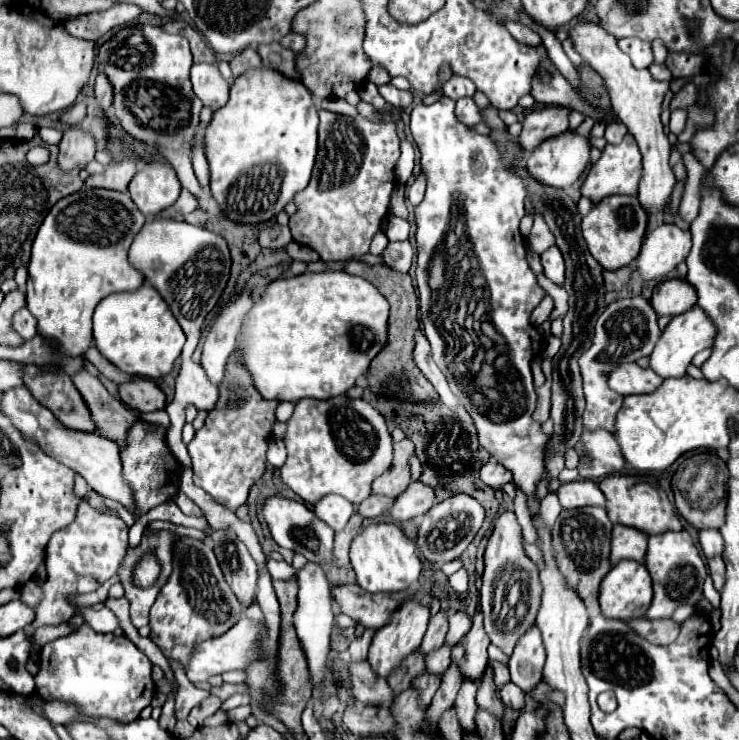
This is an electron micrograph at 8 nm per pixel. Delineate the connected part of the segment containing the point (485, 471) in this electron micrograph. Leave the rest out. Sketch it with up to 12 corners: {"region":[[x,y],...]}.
{"region":[[489,461],[481,467],[481,481],[493,489],[511,481],[511,471]]}

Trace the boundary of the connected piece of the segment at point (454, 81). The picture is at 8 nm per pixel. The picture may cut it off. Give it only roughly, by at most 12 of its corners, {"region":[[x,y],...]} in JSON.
{"region":[[453,75],[443,85],[443,95],[457,101],[473,97],[471,79]]}

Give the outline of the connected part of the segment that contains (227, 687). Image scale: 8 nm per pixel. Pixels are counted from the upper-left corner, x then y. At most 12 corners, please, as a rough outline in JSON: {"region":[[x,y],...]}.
{"region":[[223,683],[211,689],[213,695],[225,701],[233,693],[247,693],[245,685]]}

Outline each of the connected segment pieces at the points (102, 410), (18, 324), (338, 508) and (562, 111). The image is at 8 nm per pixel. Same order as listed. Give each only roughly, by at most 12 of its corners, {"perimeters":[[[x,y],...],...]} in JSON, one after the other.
{"perimeters":[[[81,369],[71,381],[99,435],[123,447],[135,415]],[[23,307],[13,327],[25,341],[37,333],[37,319]],[[327,495],[313,511],[333,531],[355,513],[343,497]],[[565,107],[527,113],[519,143],[525,155],[569,127]]]}

